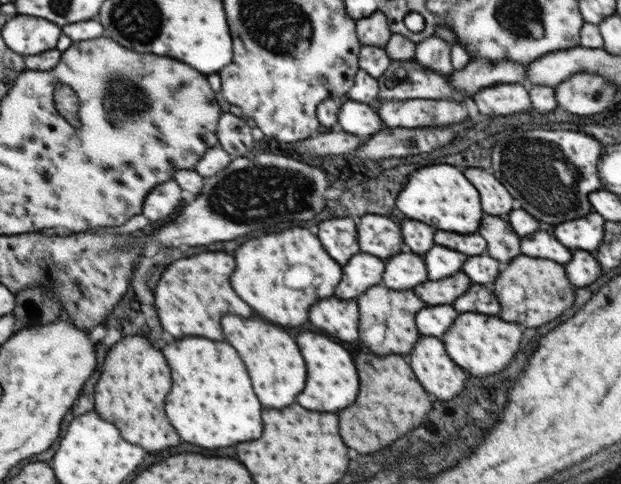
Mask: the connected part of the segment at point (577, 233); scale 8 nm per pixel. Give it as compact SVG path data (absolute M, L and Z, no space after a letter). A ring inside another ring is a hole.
M596 212L556 226L556 240L570 250L596 250L604 238L604 218Z

